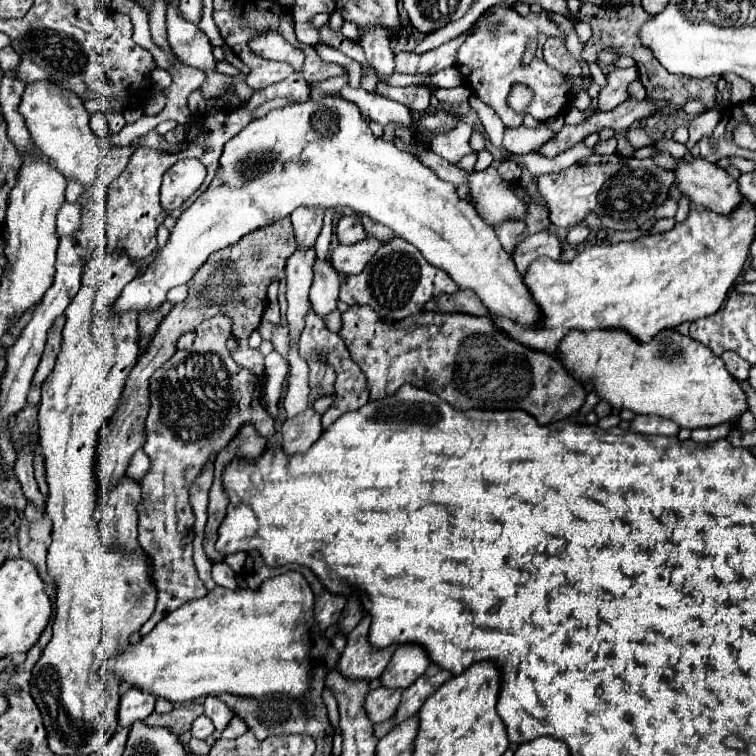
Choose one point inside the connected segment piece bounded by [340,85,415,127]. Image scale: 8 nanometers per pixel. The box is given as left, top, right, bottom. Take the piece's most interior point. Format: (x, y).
(382, 110)

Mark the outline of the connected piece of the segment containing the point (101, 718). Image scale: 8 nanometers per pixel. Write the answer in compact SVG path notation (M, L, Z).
M97 253L85 263L81 289L65 311L67 323L63 327L63 345L57 355L55 369L41 385L37 421L49 483L45 511L53 521L53 541L47 553L47 569L57 581L57 613L53 621L53 639L47 643L41 659L33 667L31 697L43 715L49 747L57 755L97 753L117 731L121 679L113 673L103 679L101 669L109 657L115 657L129 647L129 637L137 633L151 617L157 603L157 587L149 579L149 563L141 555L129 553L127 549L107 549L99 537L99 527L95 521L95 513L99 511L99 481L95 467L101 431L117 411L127 377L139 357L137 315L109 315L109 307L129 279L137 275L137 271L137 265L133 265L127 255Z

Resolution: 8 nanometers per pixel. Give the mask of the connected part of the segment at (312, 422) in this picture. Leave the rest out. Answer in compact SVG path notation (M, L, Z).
M307 409L283 423L283 451L287 455L301 455L321 437L321 433L321 415Z

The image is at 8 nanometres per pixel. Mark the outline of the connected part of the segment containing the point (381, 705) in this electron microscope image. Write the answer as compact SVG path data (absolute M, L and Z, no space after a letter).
M377 687L373 689L365 699L365 711L373 723L387 721L395 715L399 703L401 703L403 689L389 689L389 687Z

